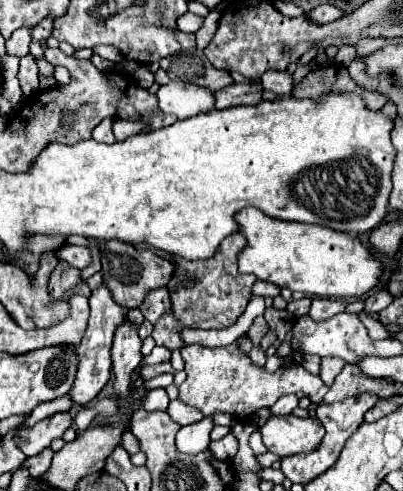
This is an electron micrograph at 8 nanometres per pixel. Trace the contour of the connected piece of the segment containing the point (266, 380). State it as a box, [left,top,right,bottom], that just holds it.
[178,343,328,419]

